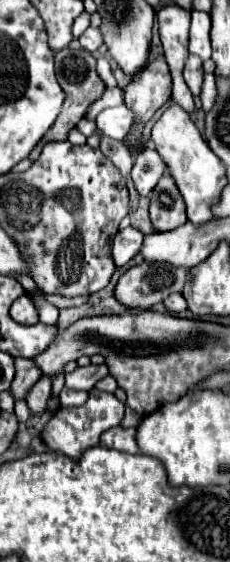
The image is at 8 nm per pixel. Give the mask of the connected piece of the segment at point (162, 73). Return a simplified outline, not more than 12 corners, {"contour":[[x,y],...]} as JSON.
{"contour":[[163,54],[125,88],[137,114],[129,140],[139,154],[141,128],[171,98],[171,74]]}

